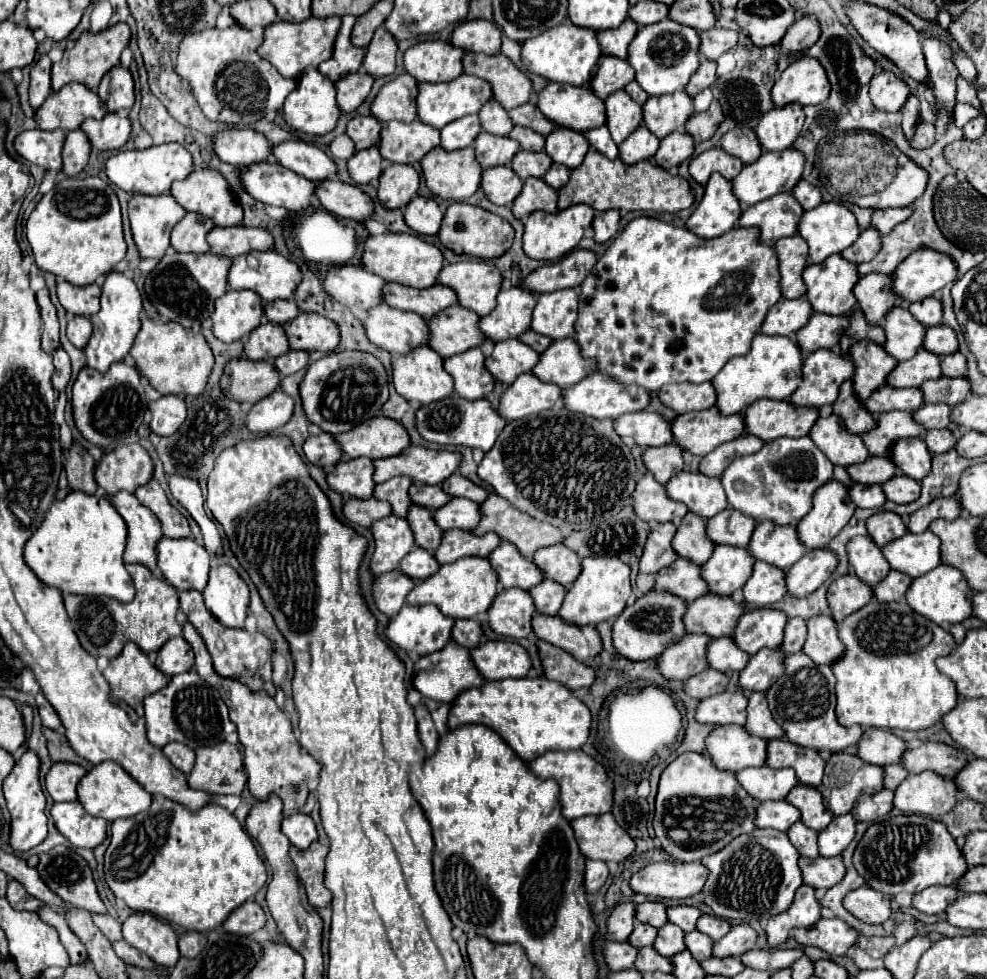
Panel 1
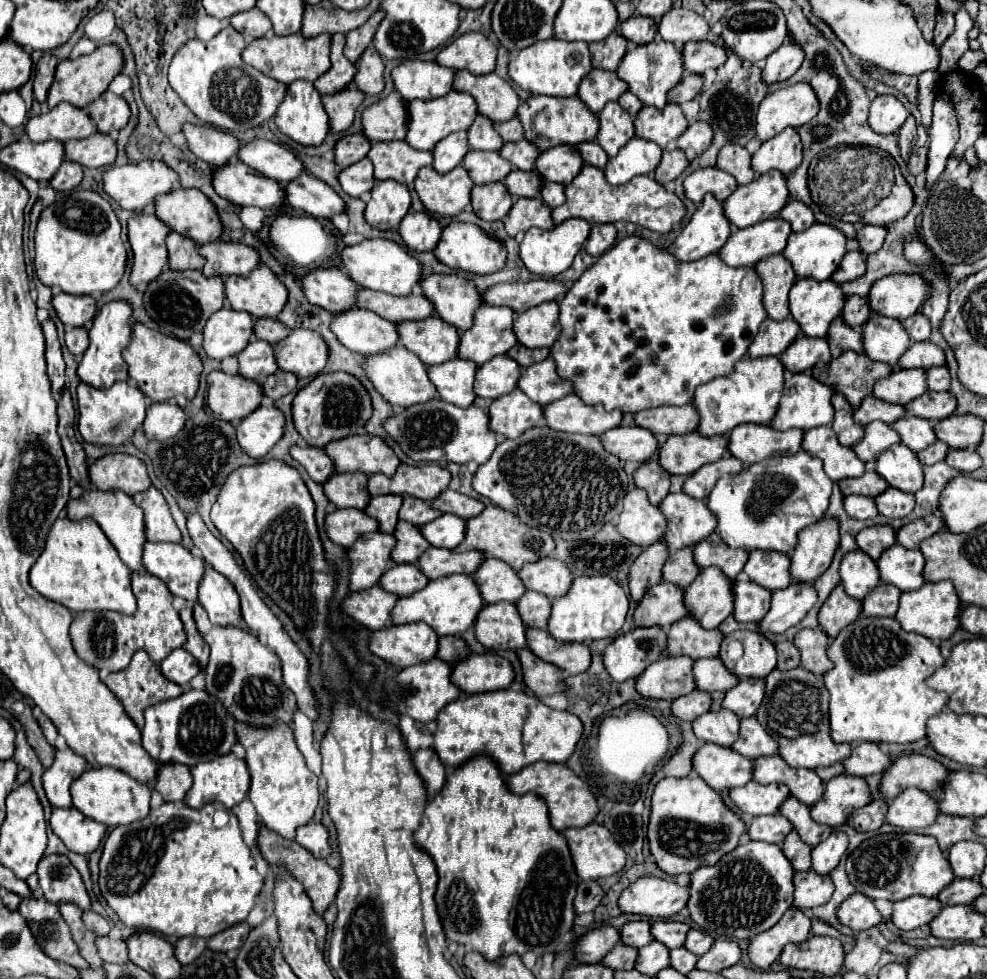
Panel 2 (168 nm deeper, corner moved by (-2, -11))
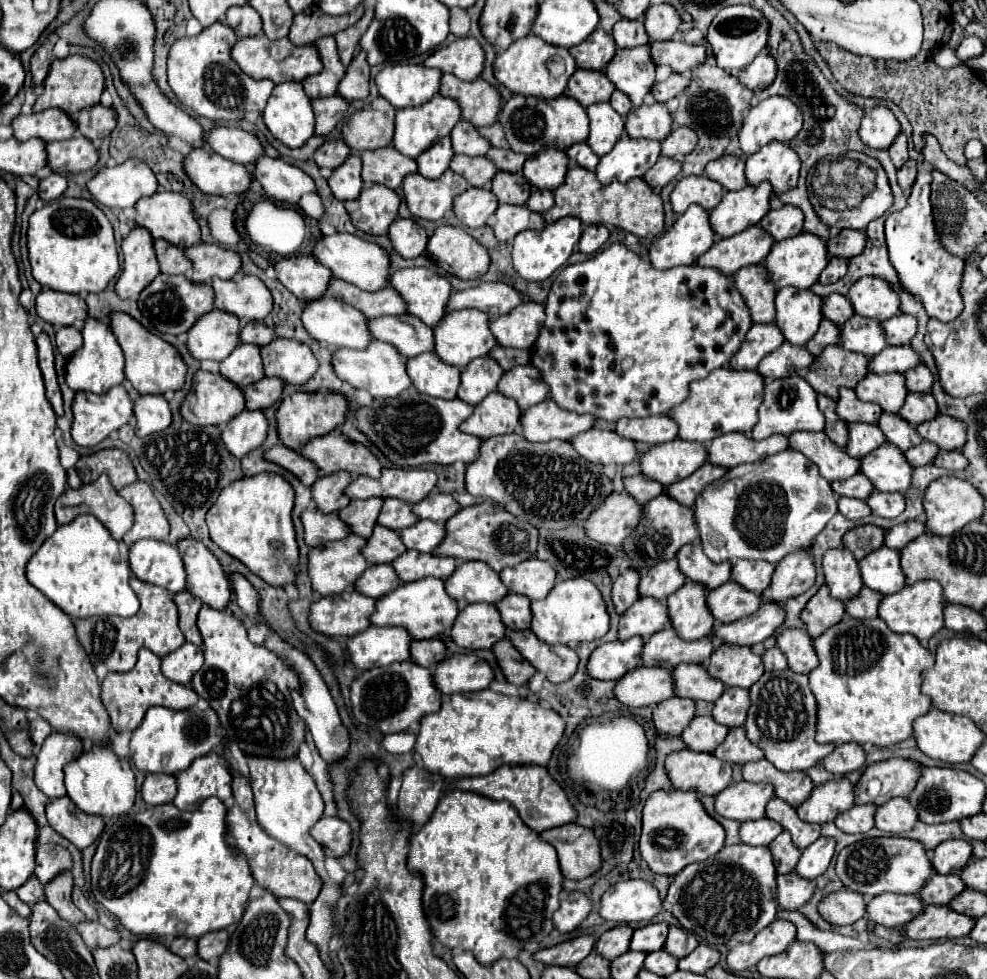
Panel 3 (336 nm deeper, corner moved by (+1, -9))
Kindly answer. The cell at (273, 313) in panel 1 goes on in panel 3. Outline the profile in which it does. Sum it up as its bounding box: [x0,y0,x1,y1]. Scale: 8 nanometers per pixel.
[239,322,275,346]

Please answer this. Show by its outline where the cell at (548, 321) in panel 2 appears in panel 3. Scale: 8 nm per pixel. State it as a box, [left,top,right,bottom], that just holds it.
[489,302,545,350]

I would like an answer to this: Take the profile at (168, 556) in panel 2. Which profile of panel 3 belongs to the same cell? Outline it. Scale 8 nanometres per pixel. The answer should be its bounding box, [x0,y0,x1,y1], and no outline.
[129,540,185,594]

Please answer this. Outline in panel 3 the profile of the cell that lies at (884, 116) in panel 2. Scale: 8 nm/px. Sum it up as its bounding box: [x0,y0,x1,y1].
[859,106,901,150]

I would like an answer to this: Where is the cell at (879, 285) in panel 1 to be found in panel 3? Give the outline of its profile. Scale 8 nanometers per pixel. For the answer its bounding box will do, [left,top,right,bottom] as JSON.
[823,294,853,326]

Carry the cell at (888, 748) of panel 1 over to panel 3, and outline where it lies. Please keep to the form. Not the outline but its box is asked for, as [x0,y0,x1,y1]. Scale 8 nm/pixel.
[821,744,865,776]

